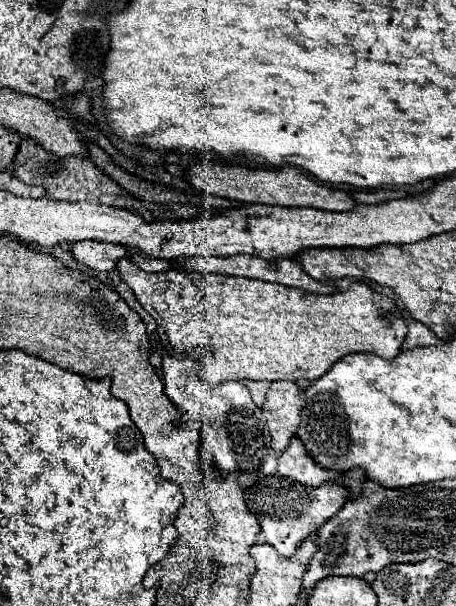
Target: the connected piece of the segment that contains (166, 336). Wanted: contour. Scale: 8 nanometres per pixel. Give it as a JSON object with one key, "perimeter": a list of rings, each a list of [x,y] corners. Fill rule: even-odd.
{"perimeter":[[[120,258],[118,260],[118,272],[122,274],[122,280],[134,290],[134,294],[136,294],[136,298],[138,298],[138,302],[142,304],[142,308],[156,320],[156,324],[158,324],[158,334],[160,334],[160,340],[162,340],[162,344],[168,348],[168,352],[174,358],[192,358],[194,359],[198,365],[198,376],[200,376],[201,380],[212,382],[224,382],[224,380],[268,380],[268,382],[274,382],[274,380],[302,380],[302,378],[306,378],[306,380],[316,380],[316,378],[320,378],[322,374],[326,374],[328,370],[330,370],[330,366],[336,362],[336,360],[340,360],[342,356],[346,356],[346,354],[352,354],[352,352],[374,352],[374,354],[378,354],[378,356],[382,356],[382,358],[394,358],[398,352],[400,352],[400,348],[402,348],[402,342],[404,342],[404,338],[406,338],[406,322],[404,322],[404,318],[400,316],[400,312],[398,312],[398,308],[396,308],[396,304],[394,304],[394,300],[392,298],[388,298],[388,296],[382,296],[382,294],[378,294],[378,292],[374,292],[366,282],[354,282],[352,284],[352,290],[344,290],[344,292],[336,292],[336,294],[328,294],[328,296],[322,296],[322,294],[308,294],[308,292],[304,292],[304,290],[298,290],[298,288],[286,288],[286,286],[282,286],[282,284],[272,284],[272,282],[258,282],[258,280],[248,280],[248,278],[238,277],[238,276],[222,276],[222,274],[208,274],[208,272],[184,272],[184,270],[168,270],[168,272],[144,272],[144,270],[140,270],[134,262],[130,262],[128,258]],[[384,308],[396,308],[396,322],[388,322],[386,320],[386,310]]]}

